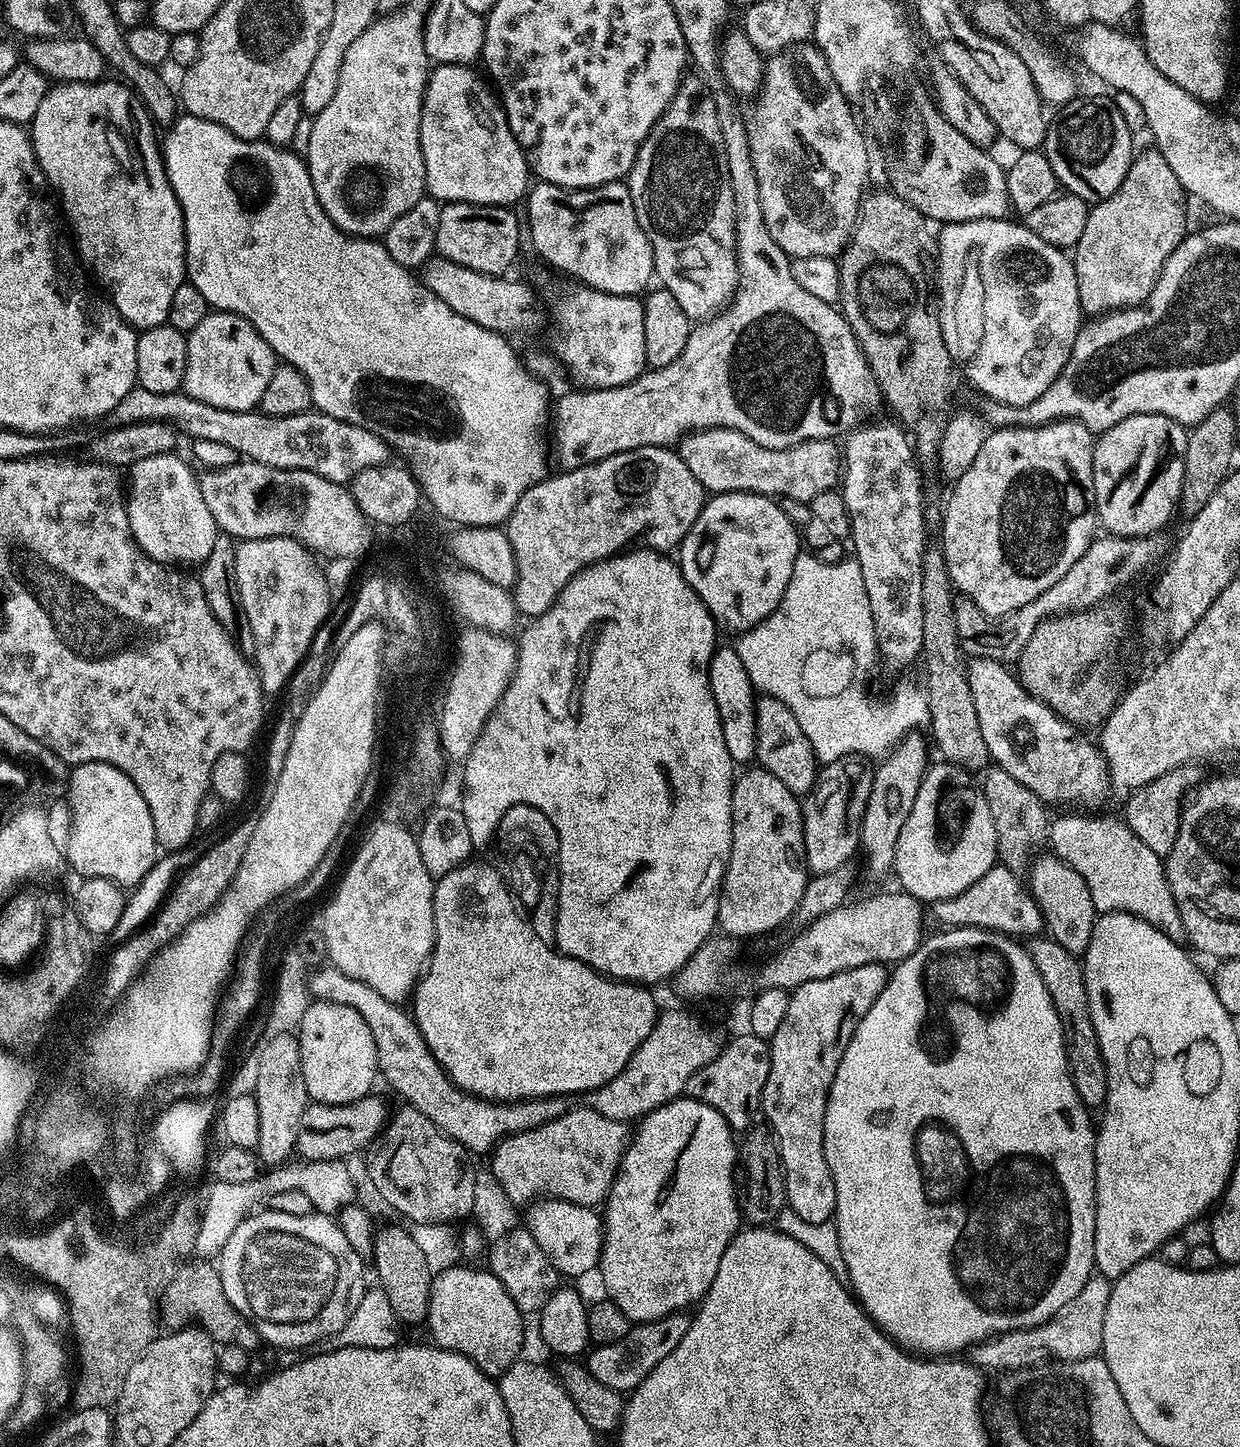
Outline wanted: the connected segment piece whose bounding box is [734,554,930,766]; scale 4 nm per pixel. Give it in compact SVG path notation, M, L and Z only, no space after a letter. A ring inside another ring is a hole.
M807 554L797 556L792 577L786 586L786 594L782 594L782 602L778 602L778 606L761 624L756 624L749 632L743 633L737 640L740 641L735 641L734 647L738 658L742 658L742 666L746 666L746 674L750 674L752 687L756 689L757 693L772 696L778 702L782 702L790 710L790 714L794 714L794 718L798 718L798 726L802 726L802 734L806 734L816 759L821 765L827 766L838 758L857 754L863 754L865 757L876 755L876 757L879 757L881 754L887 753L893 746L899 744L913 730L920 730L923 724L925 727L929 723L930 717L925 693L921 689L919 692L912 684L898 685L893 690L892 697L889 700L882 701L881 704L872 702L871 698L868 697L868 675L871 674L876 660L878 664L876 623L874 622L874 614L870 610L870 598L866 594L866 582L862 582L862 570L856 564L855 559L848 558L847 560L847 558L841 558L834 564L828 564L816 554L812 554L812 556L807 556Z

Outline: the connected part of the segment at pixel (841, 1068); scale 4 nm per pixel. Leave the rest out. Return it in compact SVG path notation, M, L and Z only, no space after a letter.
M948 928L948 929L947 929L947 930L940 930L940 933L938 933L938 934L937 934L937 936L932 936L932 937L931 937L931 936L932 936L932 935L929 935L929 936L928 936L928 937L927 937L927 938L925 938L925 939L923 939L923 940L921 940L921 941L920 941L920 945L919 945L919 946L918 946L918 950L914 950L914 954L910 954L910 955L909 955L909 956L907 956L907 957L906 957L906 958L905 958L905 960L901 960L901 961L899 961L899 963L897 963L897 964L896 964L896 965L895 965L895 967L893 967L893 968L892 968L892 969L891 969L891 972L890 972L890 975L889 975L889 977L888 977L888 984L887 984L887 986L886 986L886 987L884 987L884 989L883 989L883 990L882 990L882 994L878 994L878 998L877 998L877 999L876 999L876 1001L875 1001L875 1002L874 1002L874 1006L870 1006L870 1010L866 1010L866 1014L865 1014L865 1015L864 1015L864 1016L863 1016L863 1018L861 1018L861 1019L860 1019L860 1021L859 1021L859 1022L857 1022L857 1023L856 1023L856 1029L855 1029L855 1030L854 1030L854 1034L853 1034L853 1035L852 1035L852 1037L851 1037L851 1038L850 1038L850 1042L849 1042L849 1043L848 1043L848 1045L847 1045L847 1046L846 1046L846 1050L845 1050L845 1051L844 1051L844 1053L843 1053L843 1054L842 1054L842 1062L841 1062L841 1063L840 1063L840 1065L839 1065L839 1066L838 1066L838 1070L837 1070L837 1071L836 1071L836 1073L835 1073L835 1074L834 1074L834 1082L833 1082L833 1083L832 1083L832 1089L831 1089L831 1090L830 1090L830 1094L829 1094L829 1095L828 1095L828 1109L827 1109L827 1110L826 1110L826 1122L825 1122L825 1123L824 1123L824 1149L825 1149L825 1150L826 1150L826 1162L827 1162L827 1163L828 1163L828 1165L829 1165L829 1166L830 1166L830 1174L831 1174L831 1175L832 1175L832 1177L833 1177L833 1178L834 1178L834 1190L835 1190L835 1191L836 1191L836 1214L835 1214L835 1217L834 1217L834 1223L835 1223L835 1225L836 1225L836 1229L837 1229L837 1230L838 1230L838 1242L839 1242L839 1243L840 1243L840 1245L841 1245L841 1246L842 1246L842 1258L843 1258L843 1259L844 1259L844 1260L845 1260L845 1262L846 1262L846 1270L847 1270L847 1271L848 1271L848 1281L847 1281L847 1283L848 1283L848 1284L849 1284L849 1285L850 1285L850 1288L851 1288L851 1291L852 1291L852 1292L853 1292L853 1293L854 1293L854 1296L855 1296L855 1299L856 1299L856 1300L857 1300L857 1301L858 1301L858 1303L859 1303L859 1305L860 1305L860 1307L861 1307L861 1308L863 1308L863 1309L864 1309L864 1311L865 1311L865 1312L867 1312L867 1313L868 1313L868 1315L869 1315L869 1316L871 1316L871 1317L872 1317L872 1319L873 1319L873 1320L875 1320L875 1321L876 1321L876 1327L877 1327L877 1328L879 1328L879 1329L880 1329L880 1331L881 1331L881 1332L883 1332L883 1333L884 1333L884 1335L886 1335L886 1336L890 1336L890 1337L892 1337L892 1339L893 1339L893 1340L895 1340L895 1341L896 1341L896 1343L897 1343L897 1344L899 1344L899 1345L900 1345L900 1347L901 1347L901 1348L903 1348L903 1349L905 1349L905 1350L907 1350L907 1351L908 1351L908 1352L909 1352L909 1353L912 1353L912 1354L919 1354L919 1355L920 1355L920 1356L921 1356L921 1357L924 1357L924 1358L944 1358L944 1357L947 1357L947 1356L948 1356L948 1355L949 1355L949 1354L960 1354L960 1351L962 1351L962 1350L963 1350L963 1348L964 1348L964 1351L965 1351L965 1350L968 1350L968 1349L971 1349L971 1347L972 1347L972 1345L973 1345L973 1344L979 1344L979 1343L980 1343L980 1341L981 1341L981 1340L986 1340L986 1339L988 1339L988 1337L989 1337L989 1336L999 1336L999 1335L1000 1335L1000 1333L1002 1333L1002 1332L1016 1332L1016 1331L1018 1331L1018 1330L1019 1330L1019 1328L1036 1328L1036 1327L1037 1327L1037 1325L1039 1325L1039 1324L1045 1324L1045 1322L1047 1322L1047 1320L1049 1320L1049 1318L1051 1318L1051 1316L1053 1316L1053 1315L1054 1315L1054 1314L1056 1314L1056 1313L1057 1313L1057 1312L1058 1312L1058 1310L1062 1310L1062 1306L1066 1306L1066 1305L1067 1305L1067 1304L1068 1304L1068 1303L1070 1303L1070 1302L1071 1302L1071 1300L1072 1300L1072 1299L1074 1299L1074 1298L1075 1298L1075 1296L1076 1296L1076 1295L1078 1295L1078 1294L1079 1294L1079 1293L1080 1293L1080 1291L1081 1291L1081 1290L1082 1290L1082 1286L1083 1286L1083 1285L1084 1285L1084 1283L1085 1283L1085 1282L1087 1282L1087 1280L1088 1280L1088 1278L1089 1278L1089 1276L1091 1276L1091 1275L1093 1275L1093 1272L1094 1272L1094 1265L1095 1265L1095 1263L1096 1263L1096 1259L1095 1259L1095 1258L1094 1258L1094 1226L1095 1226L1095 1225L1096 1225L1096 1149L1095 1149L1095 1147L1096 1147L1096 1137L1095 1137L1095 1135L1094 1135L1094 1120L1091 1120L1091 1118L1090 1118L1090 1117L1088 1117L1088 1116L1091 1116L1091 1115L1090 1115L1090 1112L1089 1112L1089 1109L1087 1109L1087 1108L1085 1108L1085 1107L1084 1107L1084 1104L1083 1104L1083 1103L1082 1103L1082 1101L1081 1101L1081 1100L1080 1100L1080 1099L1079 1099L1079 1098L1078 1098L1078 1094L1077 1094L1077 1093L1076 1093L1076 1091L1075 1091L1075 1090L1074 1090L1074 1082L1073 1082L1073 1081L1072 1081L1072 1079L1071 1079L1071 1078L1070 1078L1070 1074L1069 1074L1069 1073L1068 1073L1068 1052L1067 1052L1067 1050L1066 1050L1066 1049L1065 1049L1065 1048L1064 1048L1064 1027L1063 1027L1063 1026L1062 1026L1062 1025L1061 1025L1061 1024L1060 1024L1060 1019L1059 1019L1059 1018L1058 1018L1058 1014L1057 1014L1057 1013L1056 1013L1056 1011L1055 1011L1055 1010L1054 1010L1054 1002L1050 1002L1050 994L1049 994L1049 993L1048 993L1048 991L1047 991L1047 990L1046 990L1046 986L1045 986L1045 985L1044 985L1044 983L1043 983L1043 982L1042 982L1042 978L1041 978L1041 977L1040 977L1040 975L1039 975L1039 974L1038 974L1038 970L1037 970L1037 969L1036 969L1036 965L1037 965L1037 961L1036 961L1036 960L1035 960L1035 959L1034 959L1034 956L1031 956L1031 954L1030 954L1030 953L1028 953L1028 952L1027 952L1027 950L1026 950L1026 949L1024 949L1024 948L1023 948L1023 946L1022 946L1022 945L1020 945L1020 944L1023 944L1023 943L1020 943L1020 942L1017 942L1017 941L1016 941L1016 940L1015 940L1015 939L1013 939L1013 937L1010 937L1010 936L1005 936L1005 935L1004 935L1004 933L1002 933L1002 932L994 932L994 931L991 931L991 930L989 930L989 929L987 929L987 928Z

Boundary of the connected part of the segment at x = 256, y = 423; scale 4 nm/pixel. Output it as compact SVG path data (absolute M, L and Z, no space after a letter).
M135 387L118 402L118 406L110 414L113 425L142 424L144 422L167 422L173 425L177 433L188 435L189 441L209 440L210 442L222 442L222 446L230 446L237 457L253 460L266 466L274 466L291 472L313 472L322 478L326 478L335 484L347 485L364 468L387 464L390 460L390 449L379 436L372 432L363 432L353 424L342 422L333 416L327 416L319 410L309 410L293 416L265 416L259 410L251 412L230 412L218 410L214 406L206 406L190 398L183 391L170 394L150 394L150 390Z

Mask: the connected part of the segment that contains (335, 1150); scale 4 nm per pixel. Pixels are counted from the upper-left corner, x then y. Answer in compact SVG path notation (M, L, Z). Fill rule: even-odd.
M369 1094L353 1104L318 1104L309 1103L308 1108L302 1114L302 1122L298 1126L298 1138L296 1139L296 1152L305 1161L341 1160L348 1158L351 1152L364 1148L368 1143L375 1141L383 1133L386 1127L386 1112L384 1116L384 1100L377 1094Z

